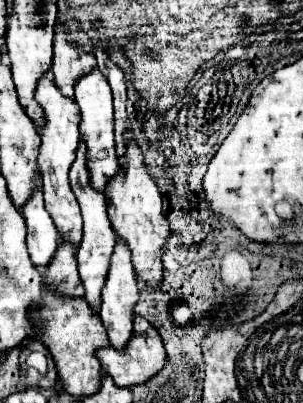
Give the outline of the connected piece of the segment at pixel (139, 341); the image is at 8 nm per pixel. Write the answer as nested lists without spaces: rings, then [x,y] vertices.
[[[139,315],[135,317],[133,337],[129,339],[125,351],[119,353],[117,349],[107,347],[107,349],[97,351],[97,357],[99,357],[105,373],[111,375],[115,379],[115,385],[119,385],[119,387],[133,387],[133,385],[147,383],[149,379],[153,379],[163,369],[163,365],[167,361],[167,353],[165,353],[165,347],[163,347],[159,331],[147,319],[143,319]]]

